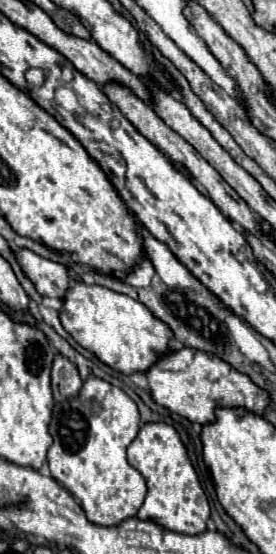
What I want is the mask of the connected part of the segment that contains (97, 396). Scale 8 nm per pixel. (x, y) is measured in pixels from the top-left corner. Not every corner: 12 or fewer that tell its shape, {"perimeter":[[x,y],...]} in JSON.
{"perimeter":[[92,375],[54,405],[50,473],[94,525],[136,517],[136,403]]}

